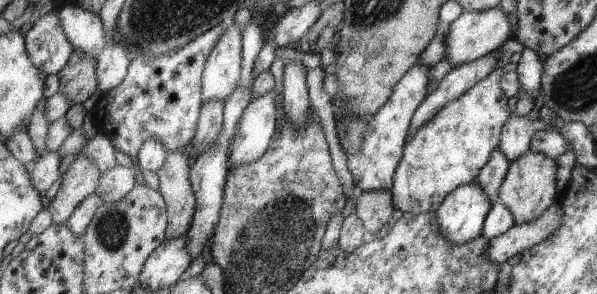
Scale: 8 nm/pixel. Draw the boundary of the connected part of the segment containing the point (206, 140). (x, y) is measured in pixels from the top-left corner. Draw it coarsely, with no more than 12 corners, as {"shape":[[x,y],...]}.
{"shape":[[223,100],[203,103],[198,131],[192,140],[201,158],[223,132]]}

